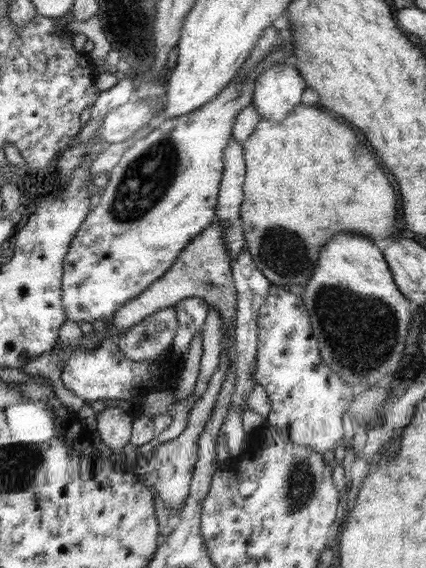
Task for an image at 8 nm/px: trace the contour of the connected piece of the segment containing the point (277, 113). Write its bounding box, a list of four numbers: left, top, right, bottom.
[252,64,307,123]

